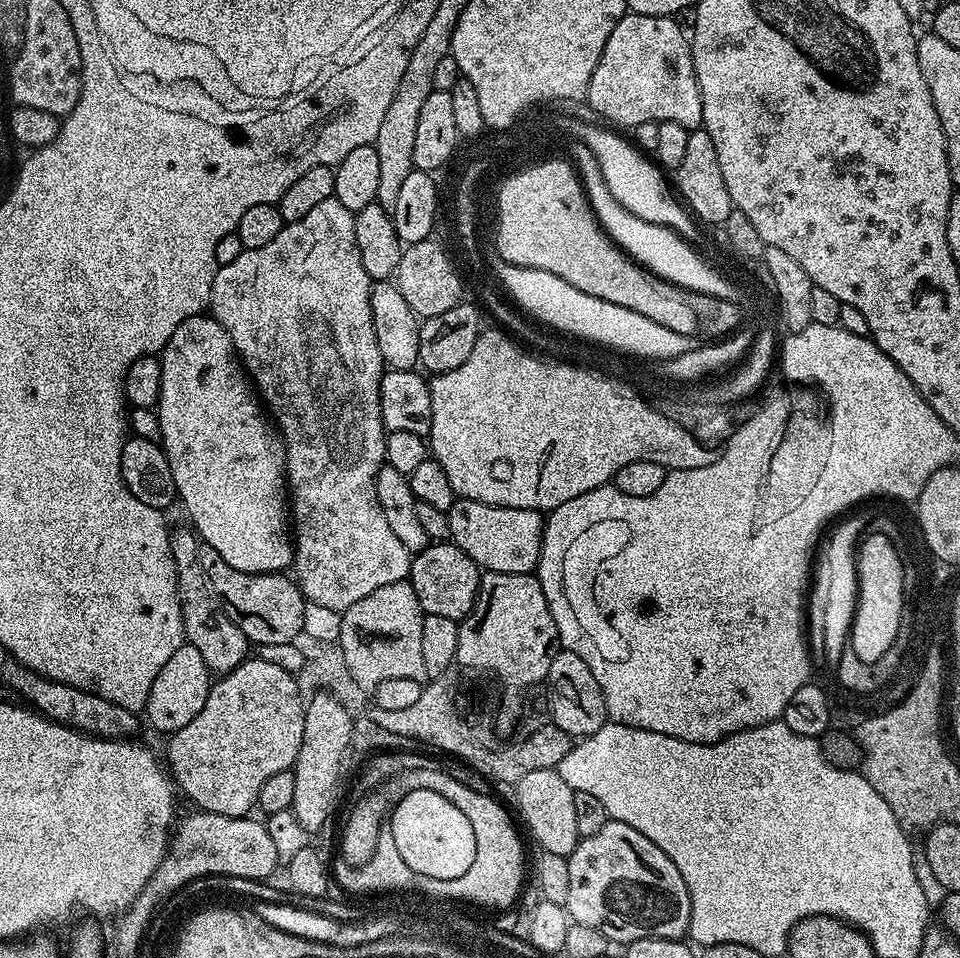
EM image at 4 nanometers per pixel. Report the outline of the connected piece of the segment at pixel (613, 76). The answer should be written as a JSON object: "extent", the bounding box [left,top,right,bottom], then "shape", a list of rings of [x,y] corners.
{"extent":[586,12,703,130],"shape":[[[633,12],[624,15],[618,26],[614,26],[610,38],[606,38],[606,50],[602,50],[602,58],[598,58],[598,66],[594,66],[594,78],[590,78],[586,104],[598,115],[605,116],[609,125],[621,124],[628,130],[661,120],[678,122],[689,130],[703,125],[702,98],[692,65],[692,46],[685,29],[683,32],[676,22],[670,16],[647,16]]]}

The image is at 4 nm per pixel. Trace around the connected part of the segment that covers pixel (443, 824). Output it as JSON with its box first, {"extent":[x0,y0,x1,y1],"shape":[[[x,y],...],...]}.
{"extent":[390,788,475,880],"shape":[[[416,788],[402,797],[390,812],[390,831],[402,861],[419,876],[435,880],[462,878],[473,864],[475,830],[466,814],[433,788]]]}

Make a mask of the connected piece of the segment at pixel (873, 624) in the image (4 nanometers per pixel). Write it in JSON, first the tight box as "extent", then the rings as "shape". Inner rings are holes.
{"extent":[850,530,904,663],"shape":[[[877,530],[869,531],[859,541],[856,553],[856,583],[858,595],[856,615],[852,618],[850,645],[862,662],[872,663],[881,658],[894,642],[904,606],[903,566],[898,550],[888,536]]]}

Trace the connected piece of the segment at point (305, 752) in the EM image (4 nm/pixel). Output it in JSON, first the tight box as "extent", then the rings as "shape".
{"extent":[291,690,354,834],"shape":[[[328,690],[315,693],[313,700],[307,701],[304,710],[304,733],[302,734],[302,750],[298,750],[298,758],[294,765],[294,802],[291,811],[298,822],[309,834],[316,831],[336,812],[336,803],[340,800],[340,771],[344,768],[344,755],[352,748],[352,726],[354,716],[347,712],[345,701]]]}

